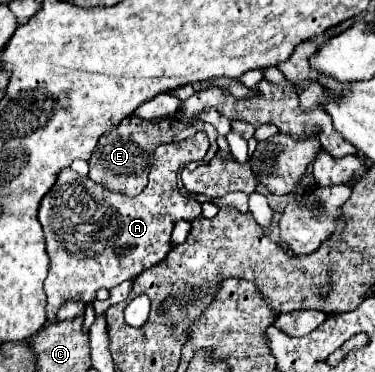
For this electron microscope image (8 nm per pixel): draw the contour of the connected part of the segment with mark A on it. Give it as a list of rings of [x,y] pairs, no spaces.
[[[196,132],[188,140],[180,140],[176,144],[160,144],[160,148],[156,148],[156,152],[154,152],[154,162],[150,168],[150,182],[134,198],[128,198],[120,192],[106,190],[102,184],[96,184],[90,178],[78,176],[72,168],[66,168],[58,174],[54,188],[42,200],[40,212],[38,212],[38,220],[40,220],[40,224],[44,228],[44,236],[46,236],[46,252],[50,256],[50,272],[44,282],[44,292],[48,296],[48,304],[46,304],[48,324],[54,322],[54,316],[64,302],[68,302],[68,300],[82,302],[82,304],[94,302],[96,292],[100,288],[110,290],[124,280],[136,278],[140,272],[154,266],[170,252],[168,244],[170,244],[170,234],[172,234],[174,224],[178,220],[192,222],[202,214],[198,200],[186,198],[180,194],[180,190],[176,186],[178,170],[188,162],[202,160],[206,156],[206,152],[208,152],[208,136],[204,132]]]

